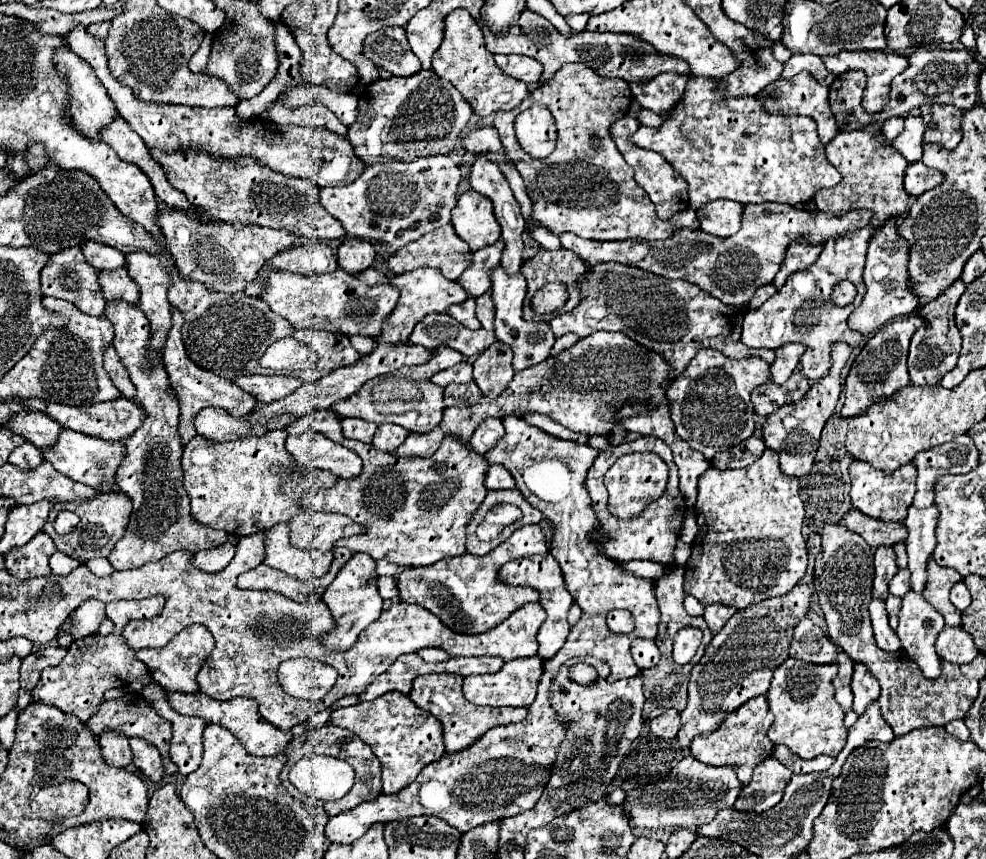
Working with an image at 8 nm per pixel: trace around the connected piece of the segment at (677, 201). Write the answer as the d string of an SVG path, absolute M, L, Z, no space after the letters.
M625 115L621 119L617 119L613 125L611 125L611 137L617 145L617 149L621 151L621 155L625 157L625 161L633 167L635 171L635 181L645 189L645 193L651 197L651 201L655 203L655 209L657 209L657 215L661 219L669 219L671 215L683 211L689 207L689 197L687 197L687 185L685 185L685 179L655 151L645 151L645 149L639 149L635 147L629 137L637 131L639 127L639 121L631 115Z

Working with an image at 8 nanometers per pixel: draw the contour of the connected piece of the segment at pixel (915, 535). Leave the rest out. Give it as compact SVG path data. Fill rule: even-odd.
M931 505L927 509L909 507L909 515L905 525L909 529L909 537L905 541L907 555L909 555L909 571L911 571L911 591L923 593L927 585L927 557L933 553L935 529L937 529L937 507Z

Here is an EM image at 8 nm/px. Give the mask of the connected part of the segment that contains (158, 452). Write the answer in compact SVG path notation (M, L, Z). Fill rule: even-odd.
M111 301L105 307L105 317L113 323L115 339L113 345L131 373L131 381L137 387L137 405L145 409L145 421L133 437L125 439L125 459L117 469L117 483L125 495L133 501L133 515L125 537L115 545L109 555L109 563L117 569L137 569L151 561L159 561L173 551L203 551L219 547L227 541L227 533L199 525L189 511L189 495L183 487L181 469L181 435L177 433L179 405L171 395L165 367L161 363L147 361L147 345L151 339L151 329L145 313L127 301Z

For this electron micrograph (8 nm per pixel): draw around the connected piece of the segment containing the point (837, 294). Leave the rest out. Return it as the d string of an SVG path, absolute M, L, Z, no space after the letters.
M841 281L839 285L836 285L833 289L833 293L831 295L831 301L835 306L844 307L849 303L852 303L855 299L855 287L847 281Z

